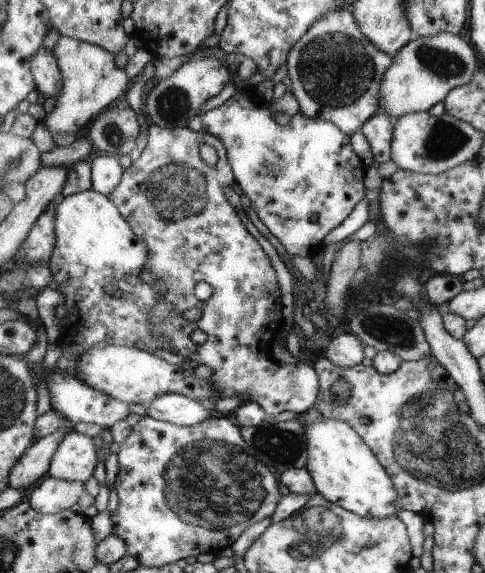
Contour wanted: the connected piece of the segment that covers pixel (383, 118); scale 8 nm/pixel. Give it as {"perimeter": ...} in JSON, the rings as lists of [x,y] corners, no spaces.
{"perimeter":[[[382,108],[372,118],[368,118],[368,121],[359,129],[370,144],[376,165],[390,161],[393,129],[394,120]]]}

